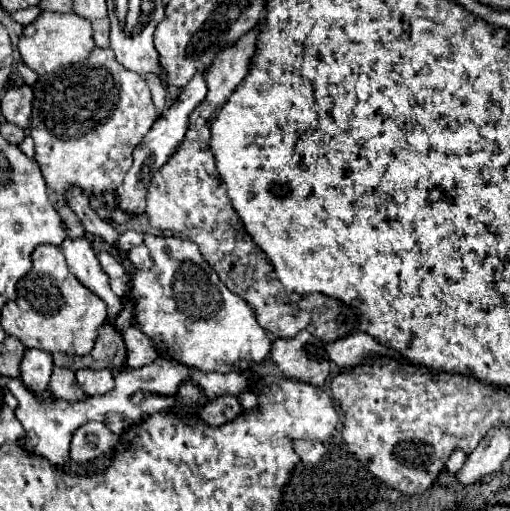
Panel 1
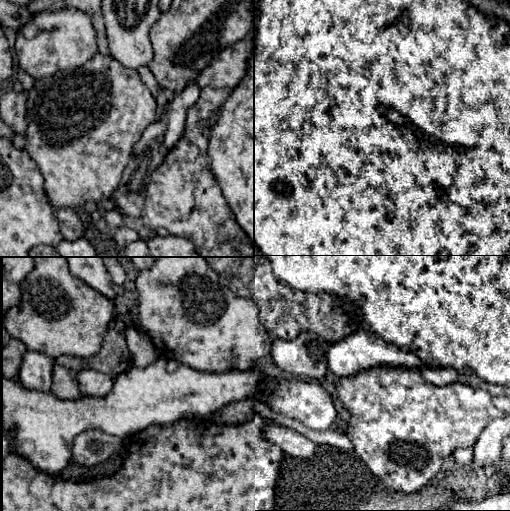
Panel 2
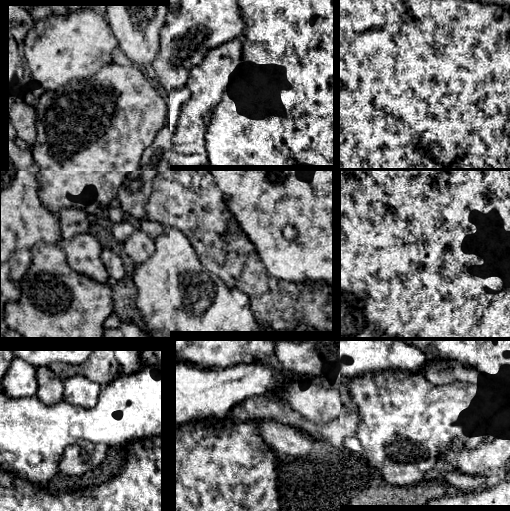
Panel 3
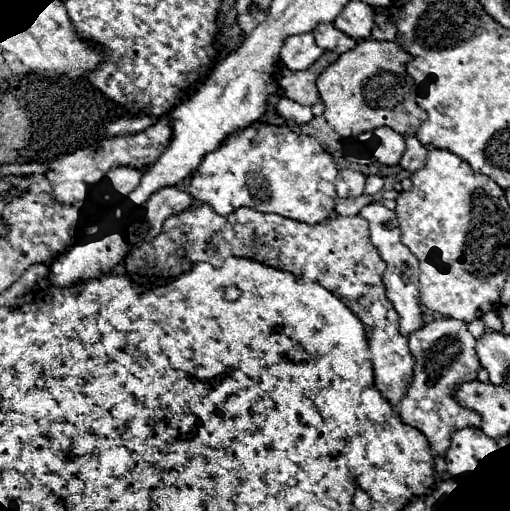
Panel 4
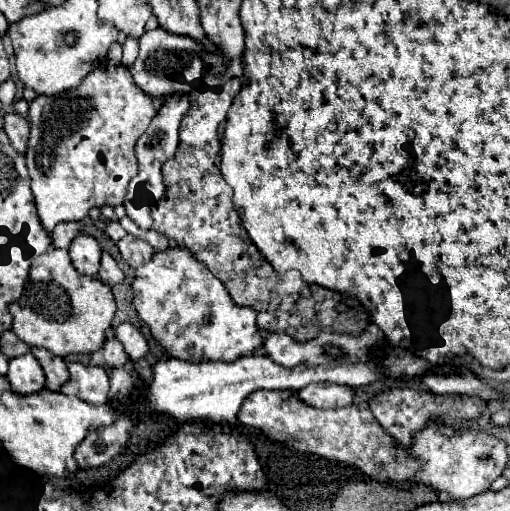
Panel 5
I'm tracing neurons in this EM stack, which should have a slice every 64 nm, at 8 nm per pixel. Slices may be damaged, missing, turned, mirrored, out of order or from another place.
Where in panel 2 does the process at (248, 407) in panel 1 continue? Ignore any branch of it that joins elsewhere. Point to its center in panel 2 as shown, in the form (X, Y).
(332, 438)

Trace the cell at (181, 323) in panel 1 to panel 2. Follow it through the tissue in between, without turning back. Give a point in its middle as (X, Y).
(191, 317)

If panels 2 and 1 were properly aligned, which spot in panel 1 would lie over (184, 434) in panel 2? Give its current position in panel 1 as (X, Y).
(181, 432)

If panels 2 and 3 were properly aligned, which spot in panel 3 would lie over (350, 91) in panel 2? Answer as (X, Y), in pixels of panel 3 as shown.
(350, 89)

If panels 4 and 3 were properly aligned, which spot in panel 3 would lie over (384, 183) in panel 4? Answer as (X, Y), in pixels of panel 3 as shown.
(111, 224)

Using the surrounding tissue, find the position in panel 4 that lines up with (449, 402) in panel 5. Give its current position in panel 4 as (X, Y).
(12, 268)

